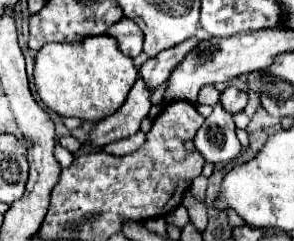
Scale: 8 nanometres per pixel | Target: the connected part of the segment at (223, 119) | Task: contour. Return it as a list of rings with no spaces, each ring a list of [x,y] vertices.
[[[221,104],[213,106],[213,114],[203,122],[195,136],[195,146],[207,162],[225,164],[239,156],[241,144],[235,136],[235,124]]]

